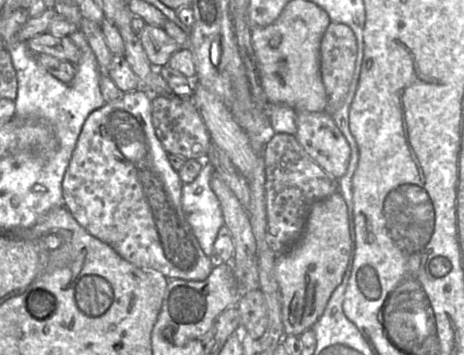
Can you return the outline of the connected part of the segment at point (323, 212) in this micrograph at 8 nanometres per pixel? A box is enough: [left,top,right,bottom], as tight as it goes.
[275,191,353,336]

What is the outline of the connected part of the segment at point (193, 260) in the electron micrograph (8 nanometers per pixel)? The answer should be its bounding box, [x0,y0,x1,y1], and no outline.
[62,88,214,281]

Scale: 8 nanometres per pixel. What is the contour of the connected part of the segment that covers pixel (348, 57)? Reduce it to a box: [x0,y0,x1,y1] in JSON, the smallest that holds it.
[320,22,357,115]

